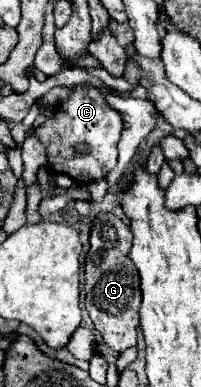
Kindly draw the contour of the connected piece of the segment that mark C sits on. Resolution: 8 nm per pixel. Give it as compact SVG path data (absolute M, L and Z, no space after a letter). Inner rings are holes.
M75 85L67 101L55 107L51 119L47 119L35 135L47 149L47 165L55 173L69 175L75 183L87 185L105 177L117 163L117 143L121 137L121 117L113 111L105 95L93 85ZM77 145L87 145L89 153L77 153Z

